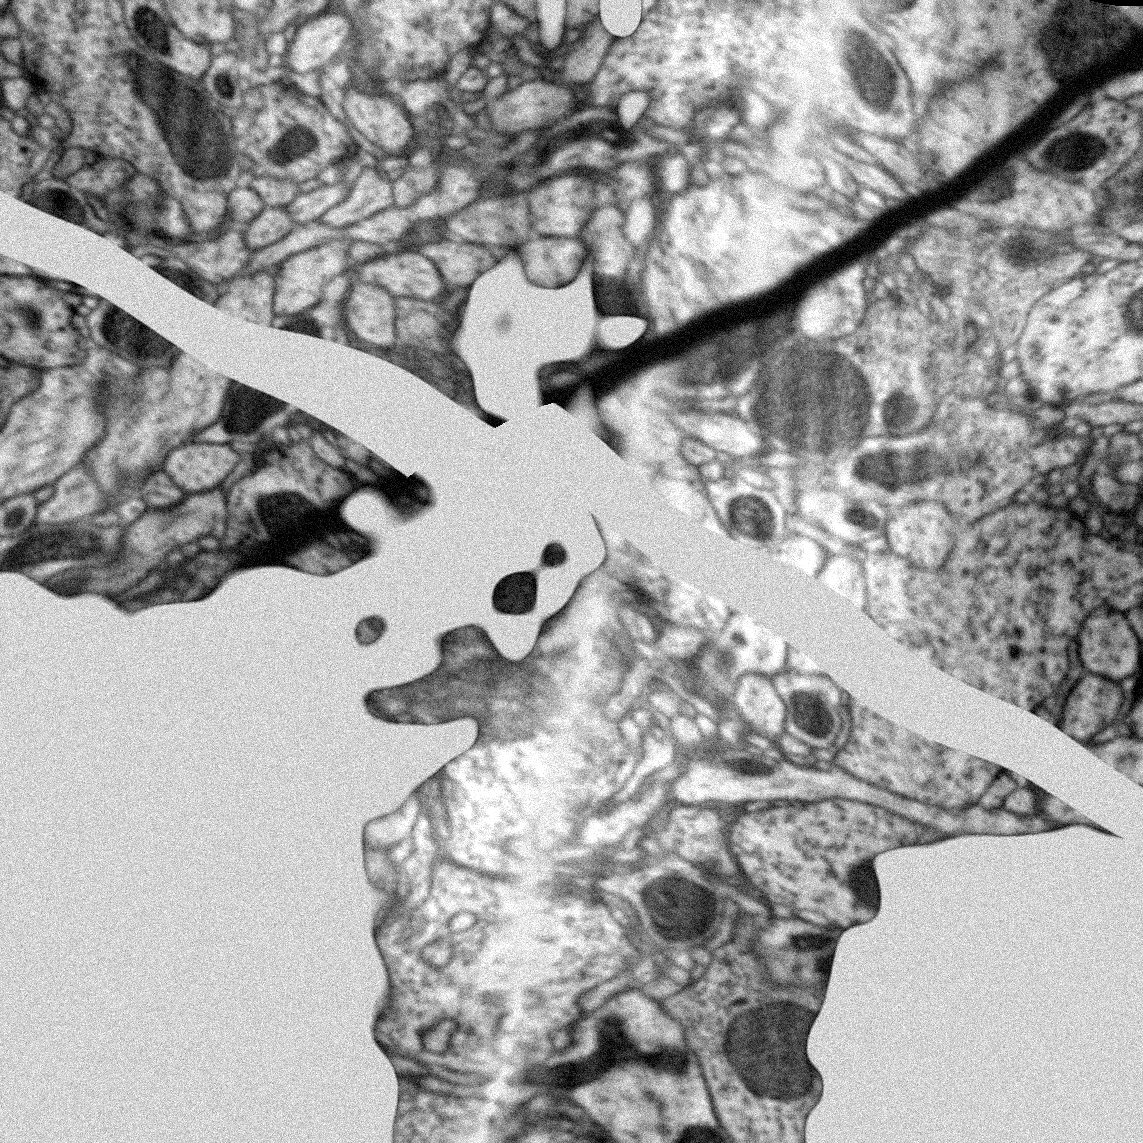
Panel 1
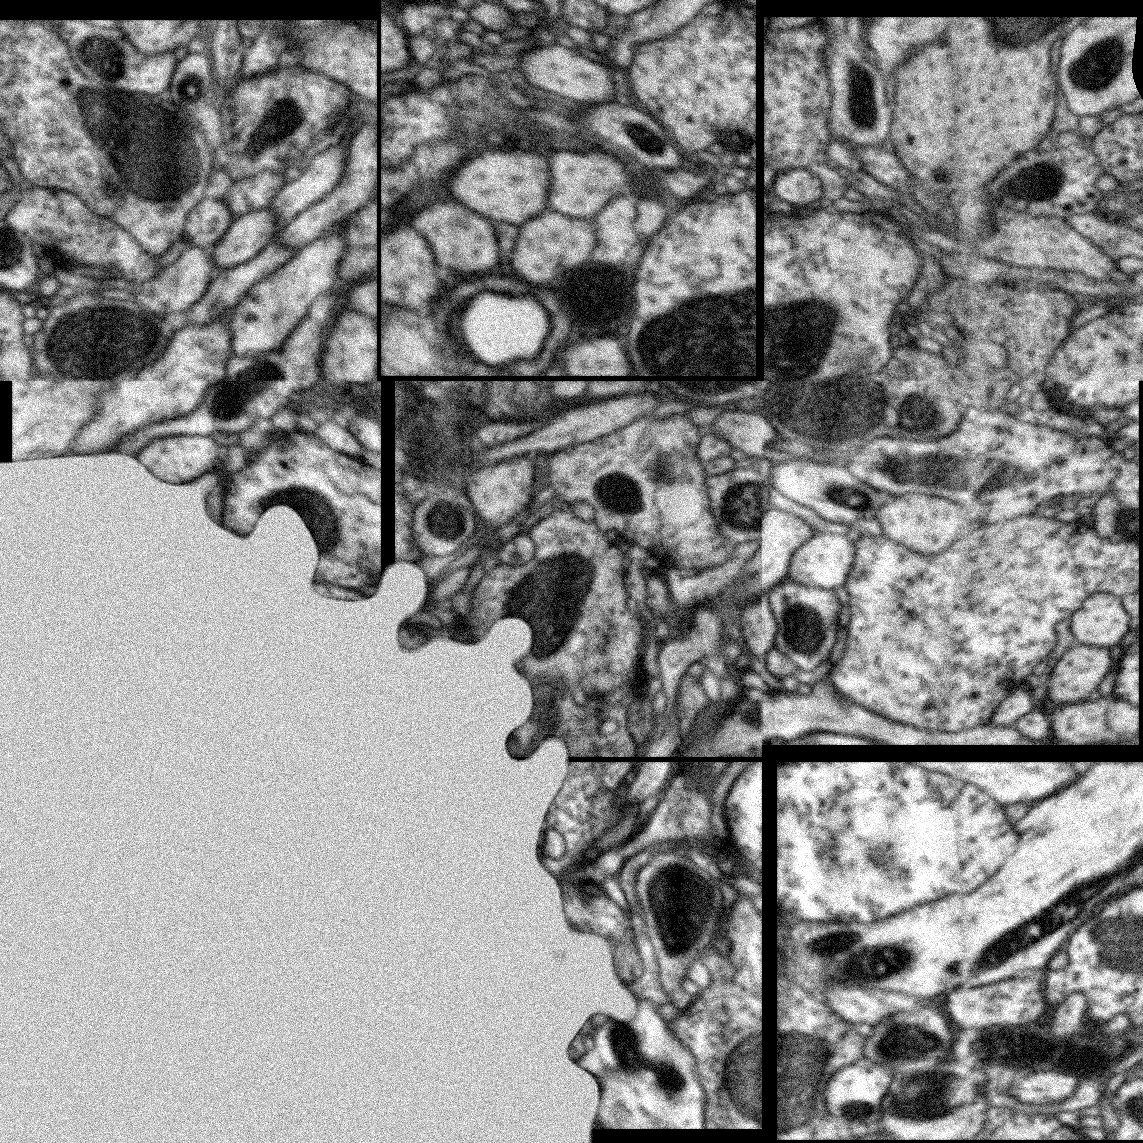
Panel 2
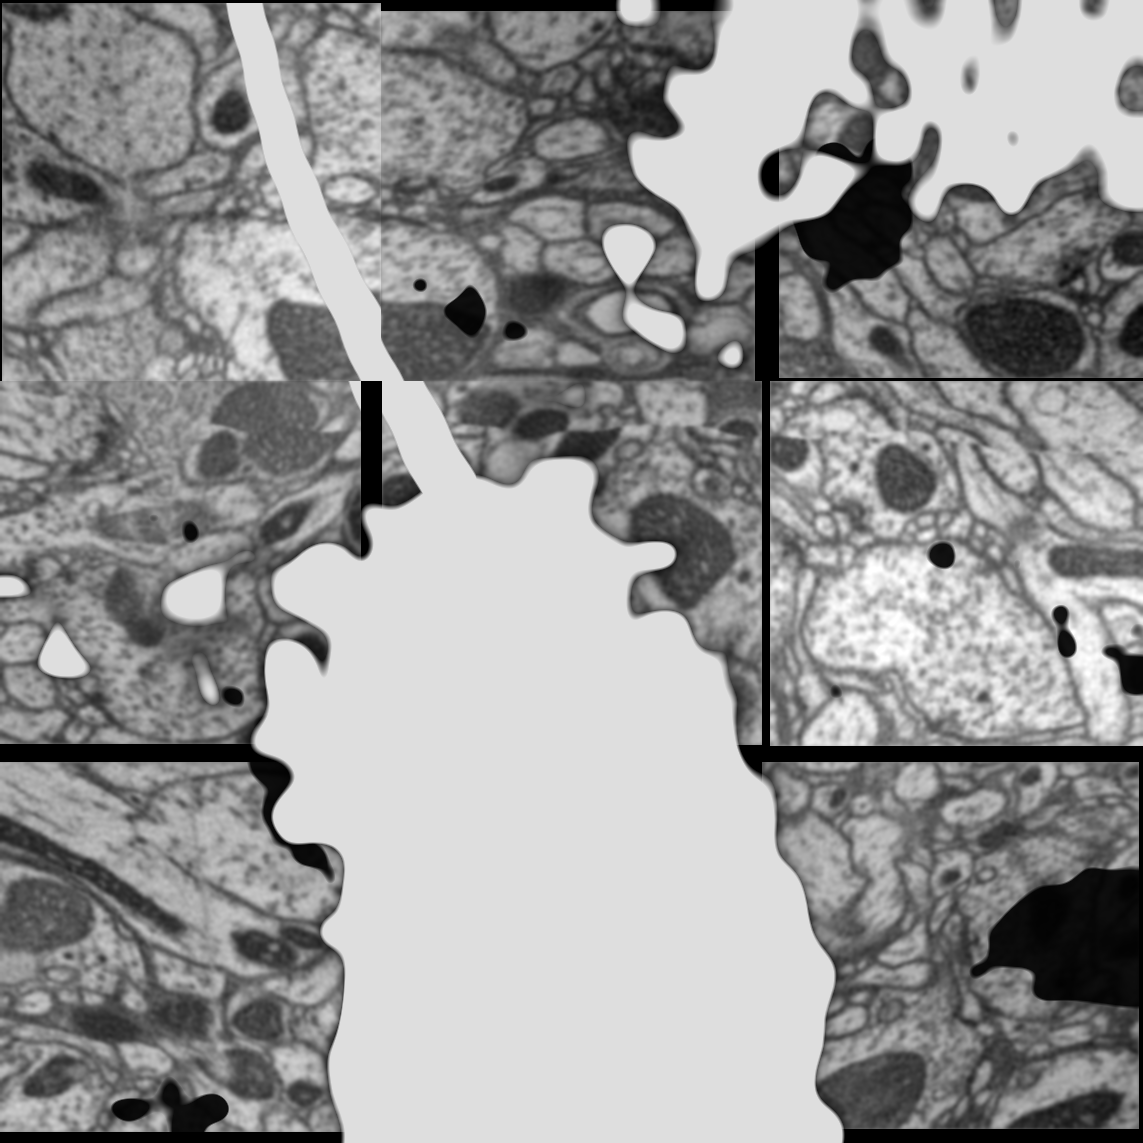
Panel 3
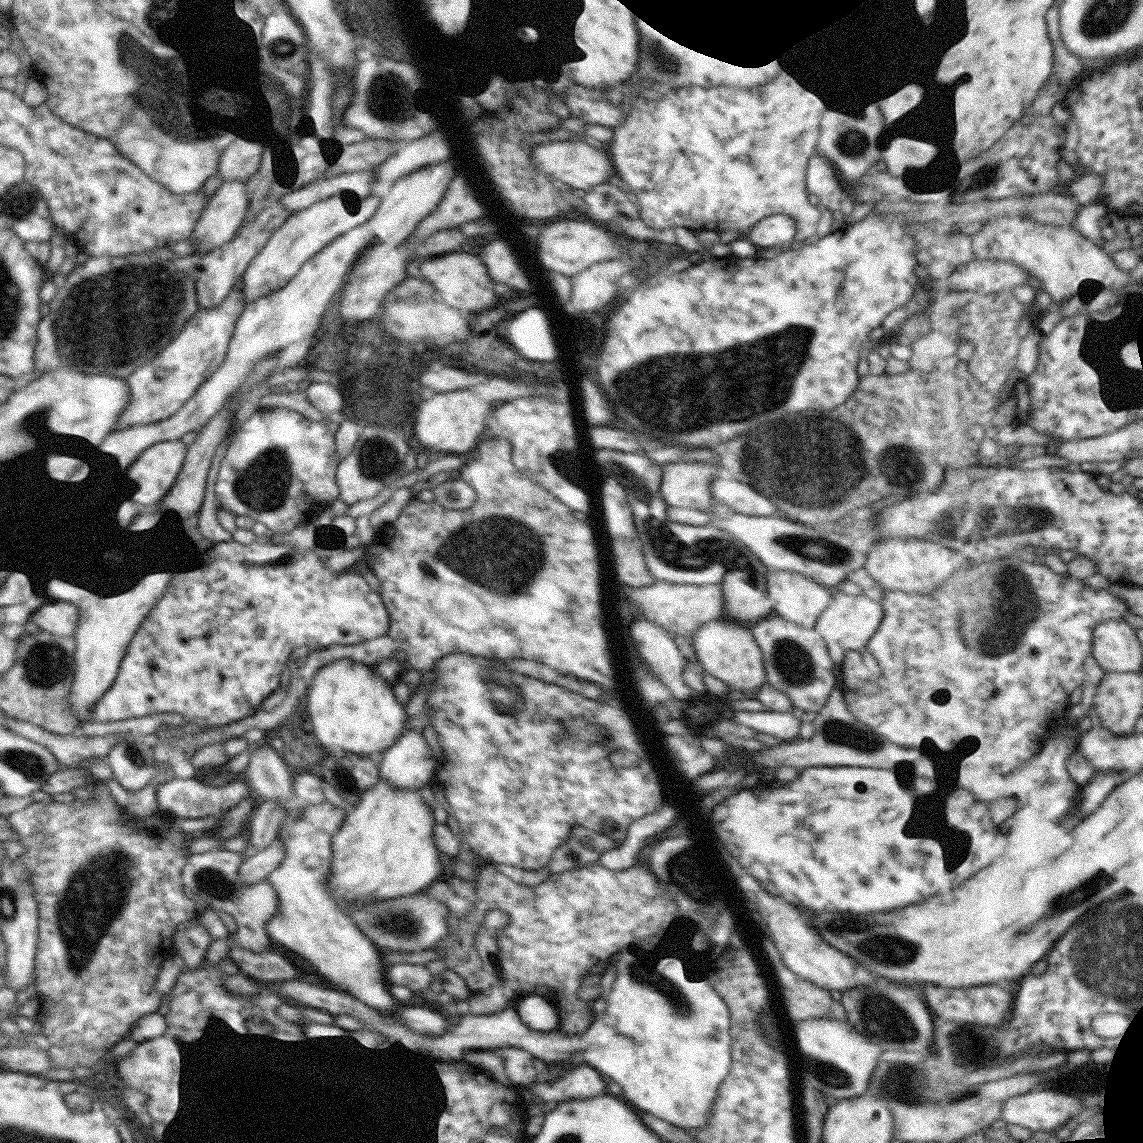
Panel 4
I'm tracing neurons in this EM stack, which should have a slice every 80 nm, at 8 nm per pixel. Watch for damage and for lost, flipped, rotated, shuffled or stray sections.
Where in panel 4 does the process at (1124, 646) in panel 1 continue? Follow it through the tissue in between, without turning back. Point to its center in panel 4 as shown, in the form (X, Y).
(1117, 648)

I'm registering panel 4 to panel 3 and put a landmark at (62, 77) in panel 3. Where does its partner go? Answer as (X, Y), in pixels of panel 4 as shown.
(997, 69)

